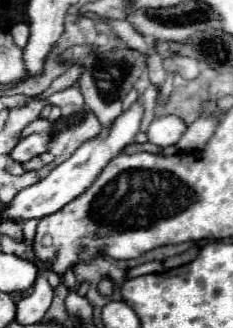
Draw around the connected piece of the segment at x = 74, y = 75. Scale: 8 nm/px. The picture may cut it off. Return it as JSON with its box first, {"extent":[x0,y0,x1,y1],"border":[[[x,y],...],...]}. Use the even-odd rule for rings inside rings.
{"extent":[38,65,84,99],"border":[[[74,65],[68,70],[63,76],[60,76],[56,80],[53,81],[52,86],[45,90],[43,93],[38,95],[39,99],[48,98],[51,94],[56,91],[64,90],[68,87],[71,87],[80,77],[84,68],[79,65]]]}

